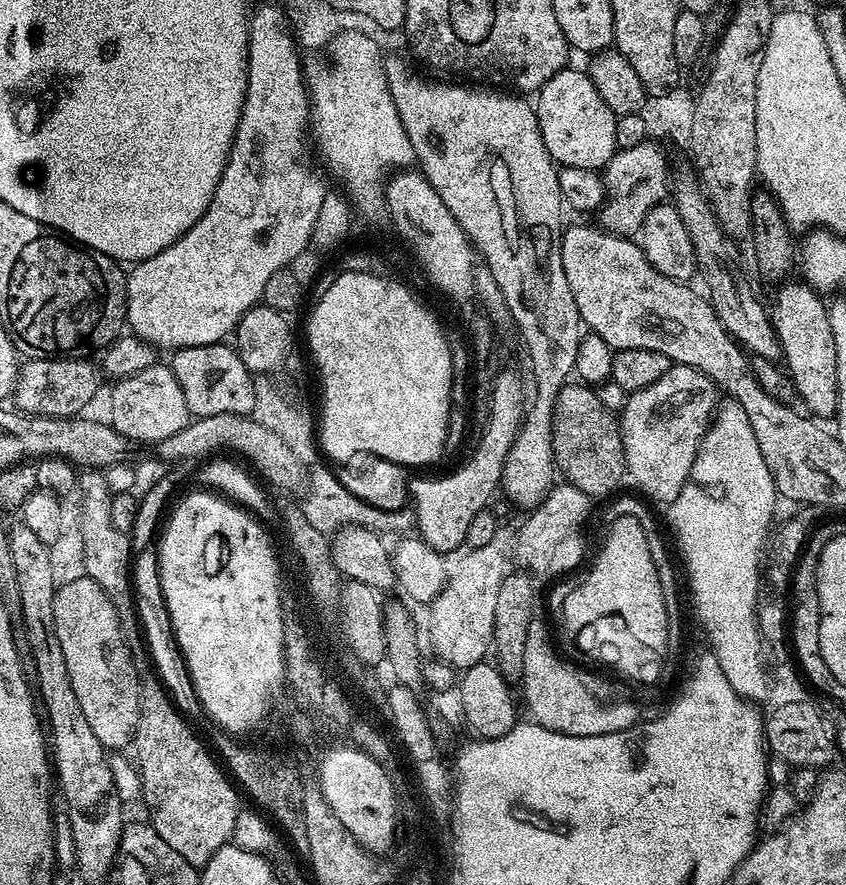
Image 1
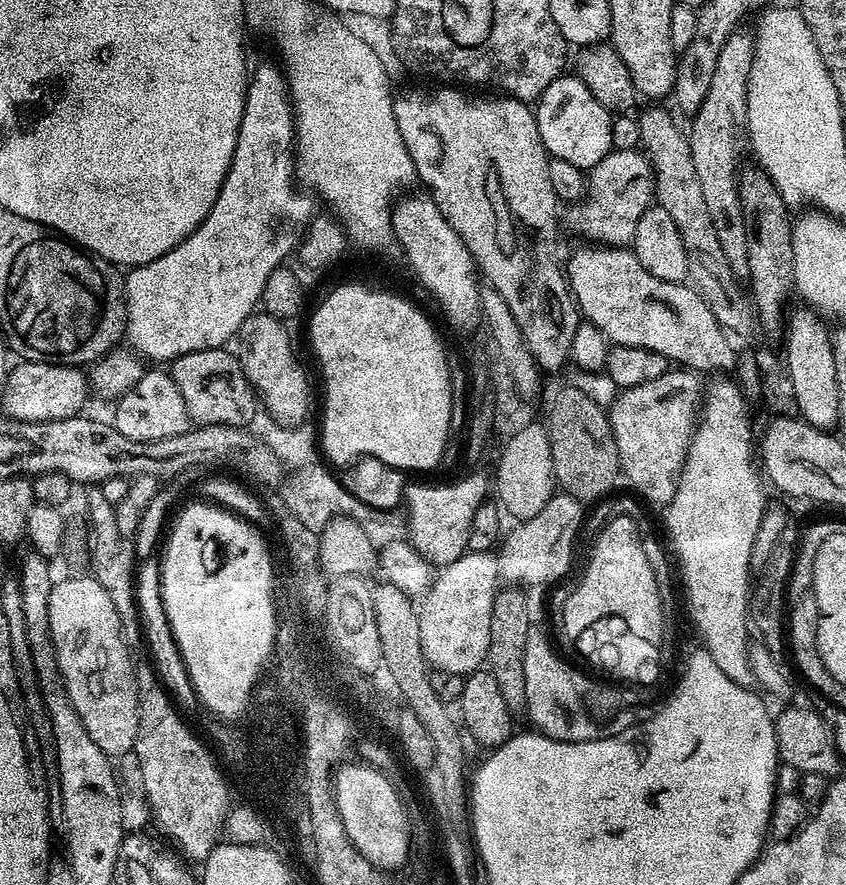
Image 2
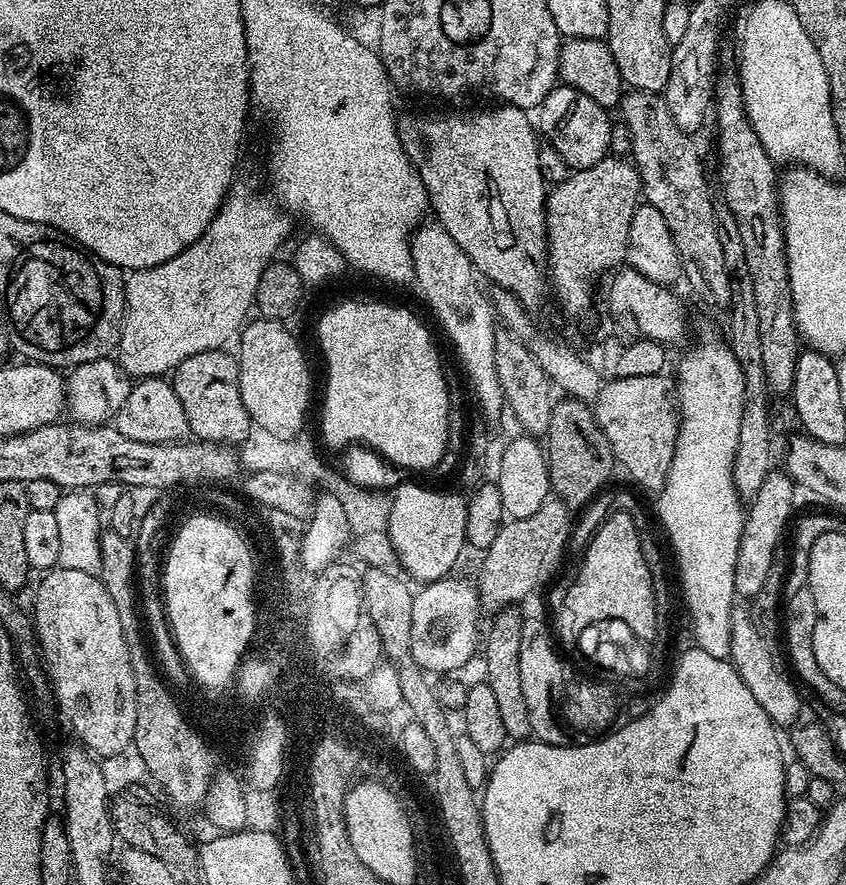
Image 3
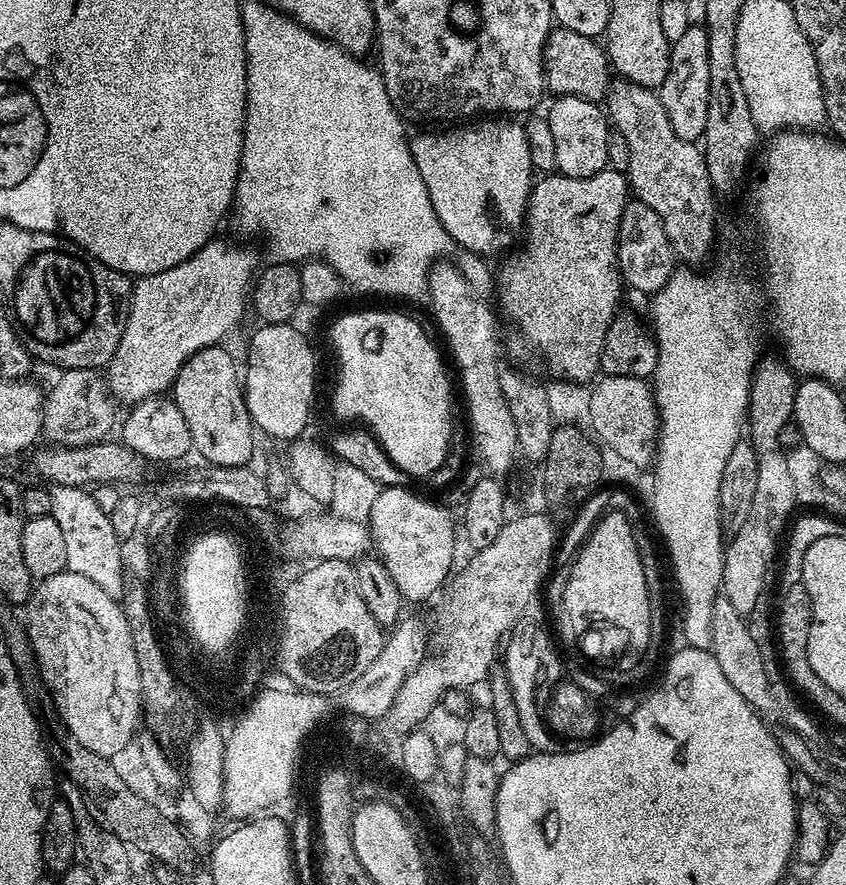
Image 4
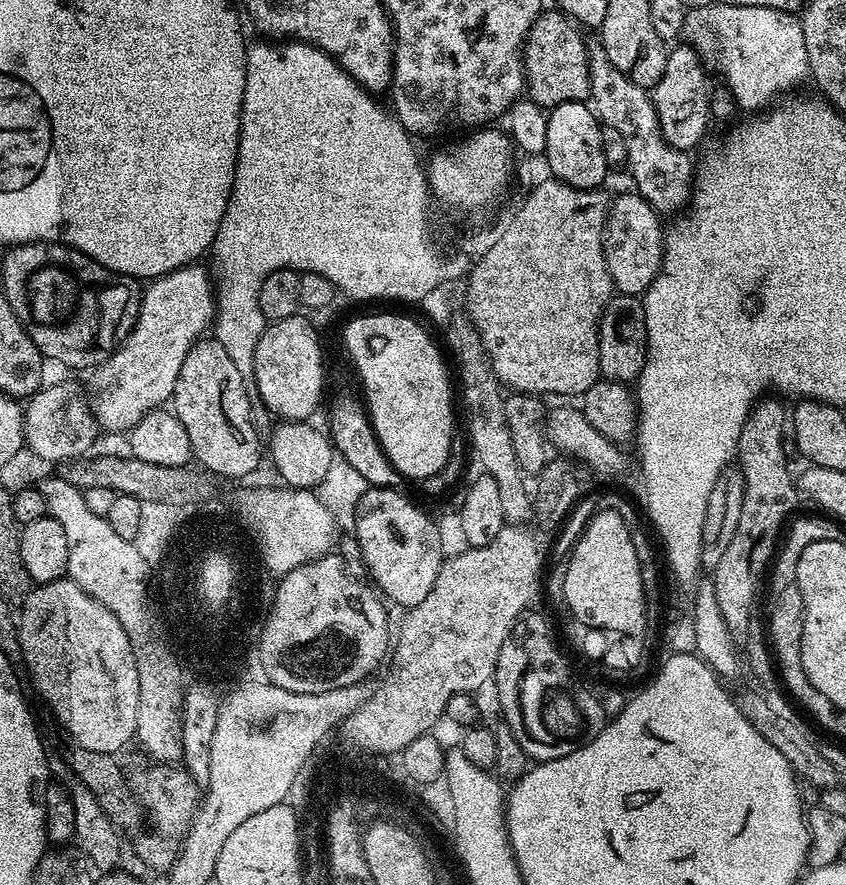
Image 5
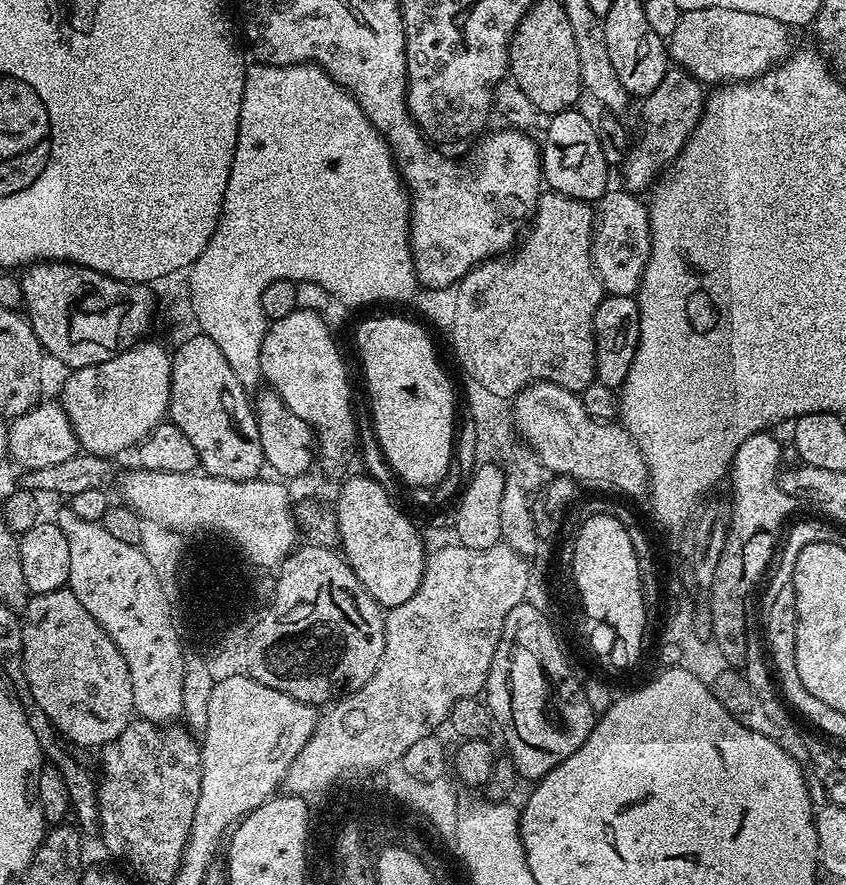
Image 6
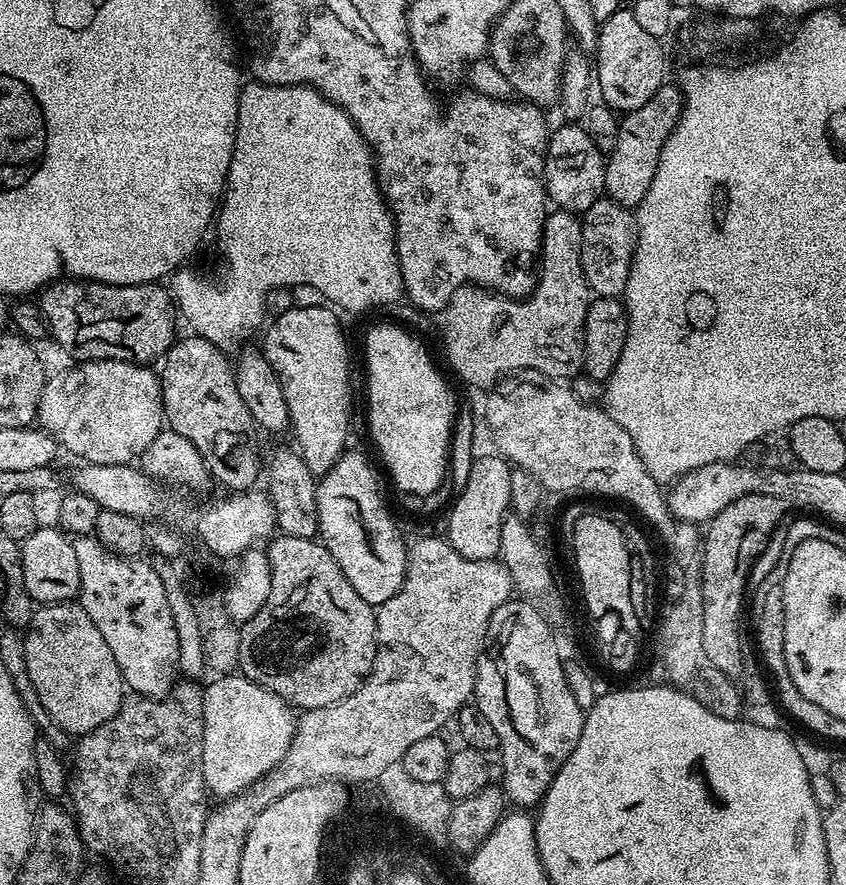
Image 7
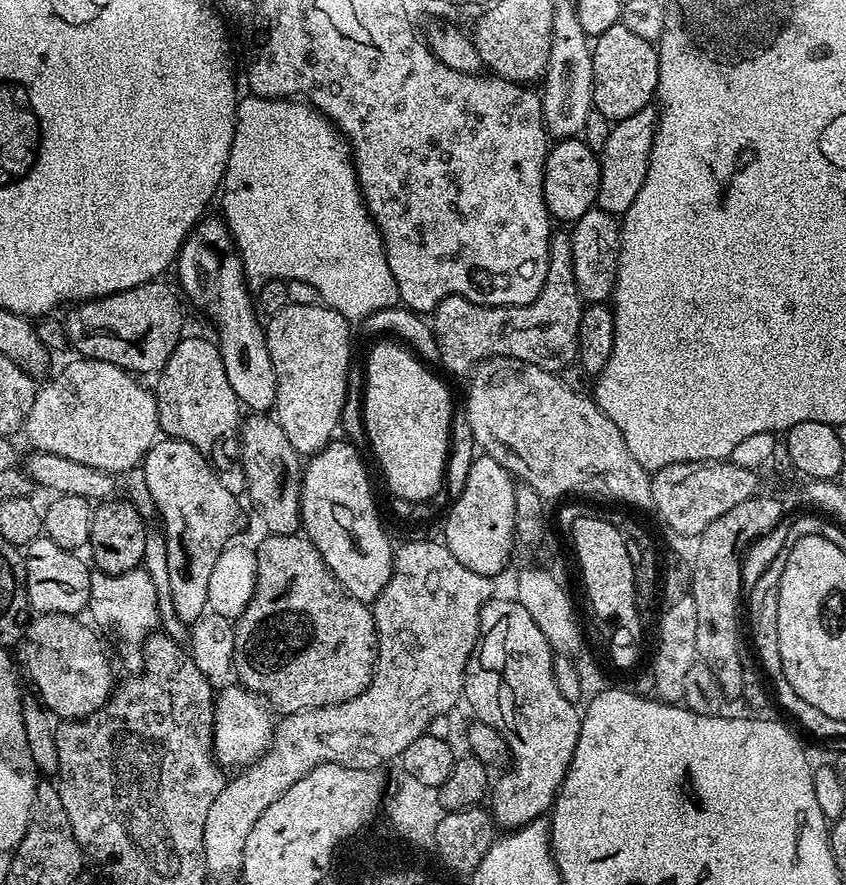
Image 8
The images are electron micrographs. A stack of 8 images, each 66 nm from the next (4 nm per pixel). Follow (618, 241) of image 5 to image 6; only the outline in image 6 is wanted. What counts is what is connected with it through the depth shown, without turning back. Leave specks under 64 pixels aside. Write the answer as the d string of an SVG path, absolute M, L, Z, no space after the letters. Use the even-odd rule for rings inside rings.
M609 190L594 204L592 261L600 285L609 296L635 296L652 249L648 205L637 193Z

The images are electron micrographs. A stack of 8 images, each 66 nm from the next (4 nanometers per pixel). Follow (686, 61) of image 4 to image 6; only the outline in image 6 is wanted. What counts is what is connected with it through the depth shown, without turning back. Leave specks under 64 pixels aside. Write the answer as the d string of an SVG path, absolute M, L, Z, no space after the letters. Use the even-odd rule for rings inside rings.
M679 66L669 67L662 82L654 86L651 94L643 97L641 104L644 105L640 108L640 116L644 119L644 125L640 128L640 137L637 140L635 137L634 143L629 147L628 156L622 165L623 187L627 191L640 194L643 193L643 188L651 189L657 183L658 177L686 146L690 134L698 126L700 116L704 113L705 99L705 85L693 73L686 72Z

